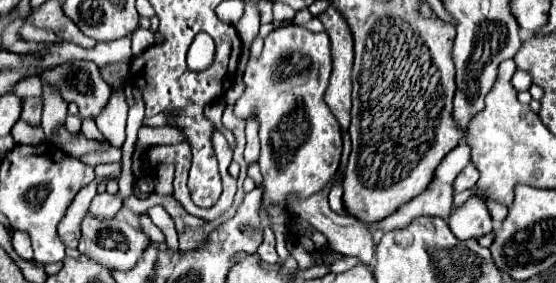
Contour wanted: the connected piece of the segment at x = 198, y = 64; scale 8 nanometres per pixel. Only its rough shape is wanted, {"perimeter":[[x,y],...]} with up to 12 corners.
{"perimeter":[[208,34],[196,36],[188,50],[188,66],[204,70],[214,52]]}

